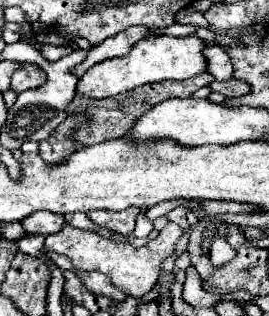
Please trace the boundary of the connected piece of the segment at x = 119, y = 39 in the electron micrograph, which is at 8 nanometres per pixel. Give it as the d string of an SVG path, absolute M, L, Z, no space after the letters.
M130 27L130 29L122 31L122 33L118 33L118 35L110 37L110 39L106 39L102 45L92 47L92 49L88 51L86 59L84 59L80 65L76 65L76 67L72 69L72 73L74 73L76 77L82 77L82 75L84 75L92 65L96 65L96 63L100 63L100 61L104 61L104 59L112 59L112 57L122 57L122 55L126 55L126 53L130 51L130 47L132 47L136 41L140 41L142 37L148 37L146 31L148 31L148 27Z

